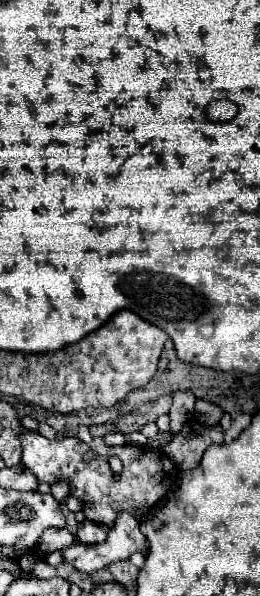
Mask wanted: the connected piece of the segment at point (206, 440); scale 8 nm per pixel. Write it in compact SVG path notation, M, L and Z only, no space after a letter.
M219 425L209 427L205 431L201 431L199 435L189 435L187 439L173 439L165 453L169 455L169 459L173 459L173 463L179 469L195 469L205 453L207 447L211 445L221 445L223 443L223 431Z

